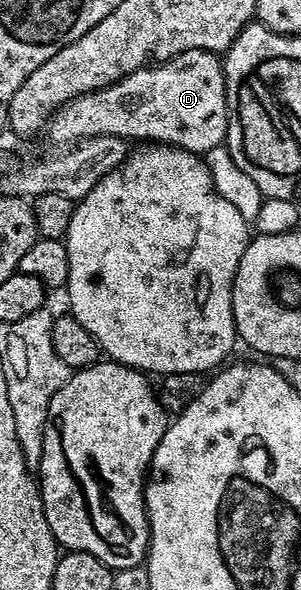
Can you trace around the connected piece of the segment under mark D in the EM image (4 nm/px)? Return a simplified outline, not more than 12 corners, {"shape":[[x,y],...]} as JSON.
{"shape":[[186,50],[52,113],[95,136],[206,154],[225,143],[221,57]]}

